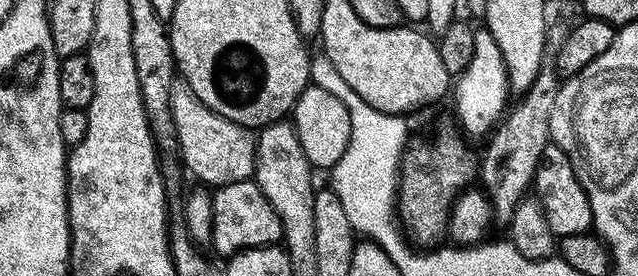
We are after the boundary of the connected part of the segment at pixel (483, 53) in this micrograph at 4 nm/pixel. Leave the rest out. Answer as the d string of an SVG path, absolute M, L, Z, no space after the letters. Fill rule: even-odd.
M479 25L474 28L473 36L475 37L475 50L472 53L471 62L467 65L467 69L461 71L456 78L453 95L455 93L455 109L458 119L456 122L462 132L466 136L482 135L483 137L496 126L504 114L508 104L507 97L510 98L511 92L503 55L499 51L493 35L485 26Z

